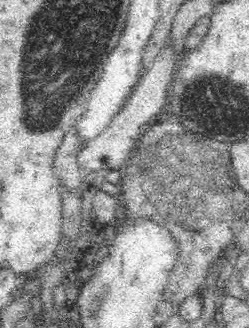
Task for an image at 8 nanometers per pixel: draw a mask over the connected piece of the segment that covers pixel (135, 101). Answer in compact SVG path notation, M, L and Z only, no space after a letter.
M163 47L142 76L143 80L141 80L139 88L129 96L128 101L125 102L124 107L121 108L110 125L99 136L95 136L91 140L85 139L83 146L76 152L75 163L79 165L84 174L91 177L95 170L121 169L125 165L125 162L129 160L130 153L133 152L135 142L138 141L145 128L154 122L154 118L162 110L168 108L168 91L176 65L177 62L175 62L171 49Z

